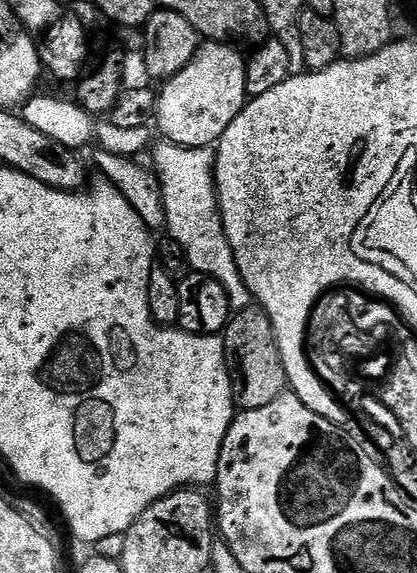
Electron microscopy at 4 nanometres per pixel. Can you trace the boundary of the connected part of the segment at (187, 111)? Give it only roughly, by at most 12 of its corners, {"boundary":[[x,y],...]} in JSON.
{"boundary":[[206,42],[157,93],[156,125],[208,148],[248,103],[246,56]]}

